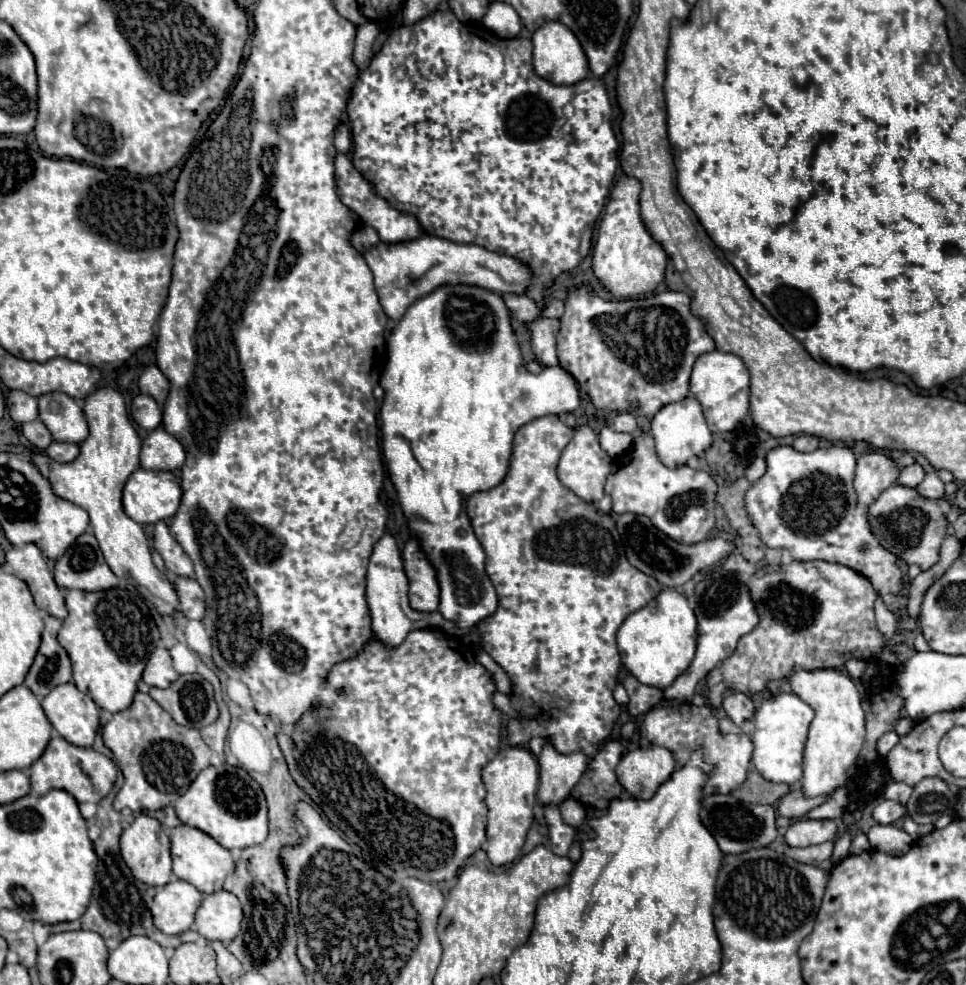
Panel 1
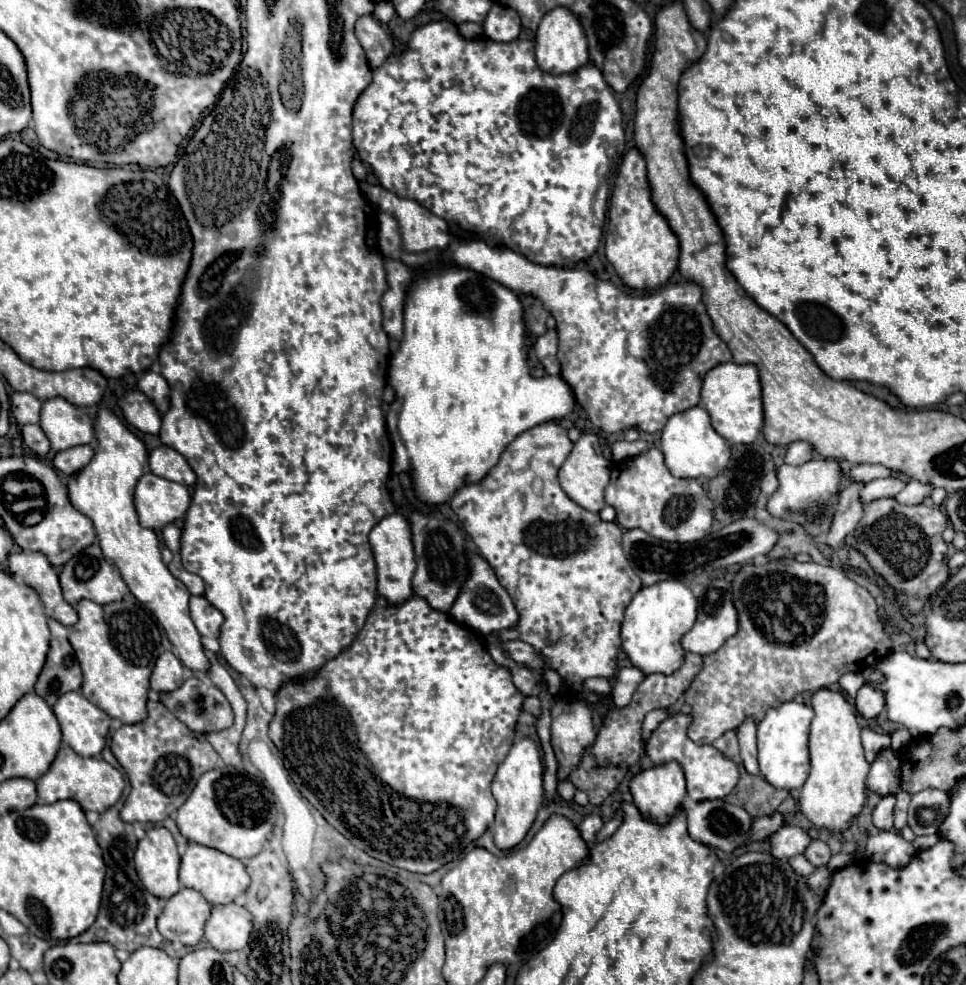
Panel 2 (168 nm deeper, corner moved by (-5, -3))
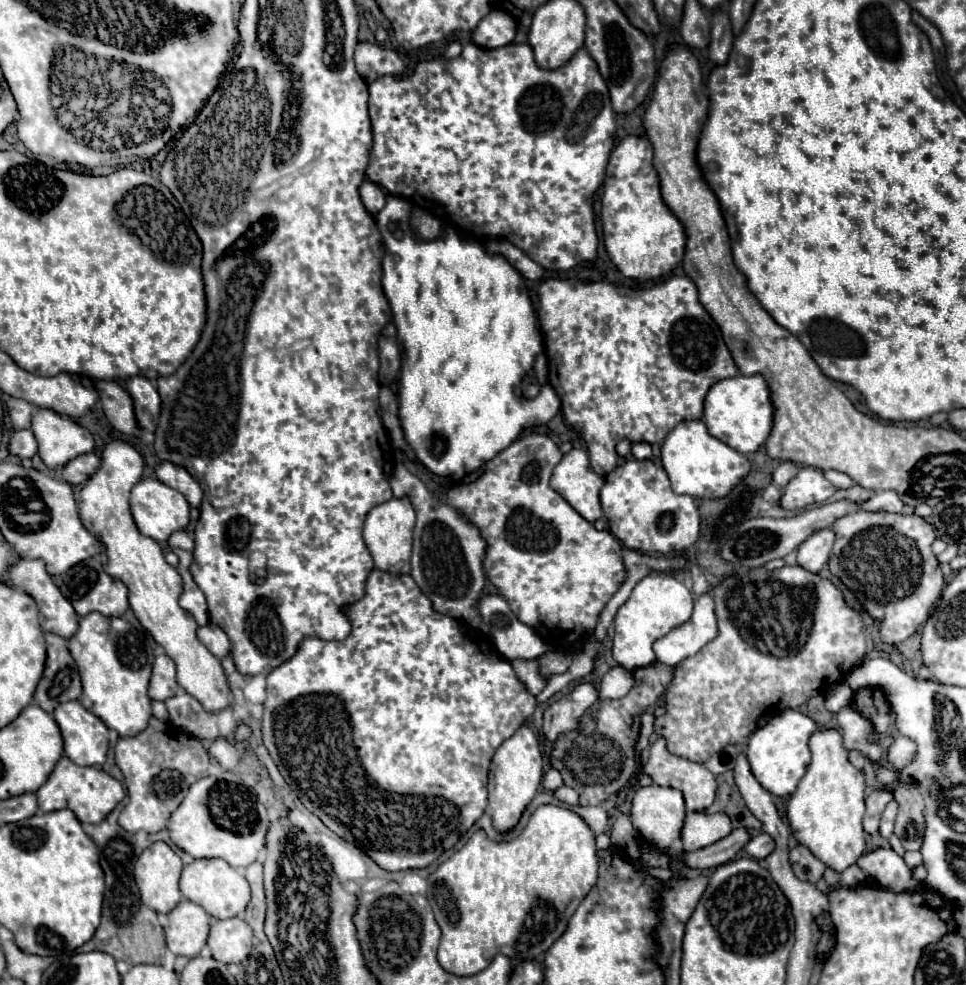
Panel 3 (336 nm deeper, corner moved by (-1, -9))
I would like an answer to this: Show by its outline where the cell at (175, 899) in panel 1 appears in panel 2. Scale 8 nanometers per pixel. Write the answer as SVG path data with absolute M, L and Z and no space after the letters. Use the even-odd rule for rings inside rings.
M185 887L167 899L165 909L157 917L157 929L169 941L197 945L203 937L209 911L209 901L199 891Z

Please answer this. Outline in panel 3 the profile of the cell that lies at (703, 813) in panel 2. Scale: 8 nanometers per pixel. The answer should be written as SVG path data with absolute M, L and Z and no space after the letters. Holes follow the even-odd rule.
M689 813L685 817L683 827L683 847L685 851L697 851L707 847L731 833L731 821L723 813L707 815L707 813Z

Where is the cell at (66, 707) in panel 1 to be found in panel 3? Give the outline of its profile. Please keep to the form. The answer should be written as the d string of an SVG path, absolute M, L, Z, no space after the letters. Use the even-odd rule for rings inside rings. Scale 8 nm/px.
M79 701L61 703L53 719L57 721L65 755L77 765L103 765L107 757L107 727L99 717L89 713Z

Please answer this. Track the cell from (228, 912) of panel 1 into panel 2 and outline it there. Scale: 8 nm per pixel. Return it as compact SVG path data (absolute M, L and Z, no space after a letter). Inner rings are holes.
M213 905L205 925L205 939L217 951L239 951L247 945L251 929L251 913L243 905Z

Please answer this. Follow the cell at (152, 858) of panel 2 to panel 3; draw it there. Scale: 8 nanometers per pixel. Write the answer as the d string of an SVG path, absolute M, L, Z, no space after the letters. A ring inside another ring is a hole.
M157 841L147 847L135 863L135 883L141 901L157 913L169 913L183 899L179 891L181 869L179 855L167 843Z

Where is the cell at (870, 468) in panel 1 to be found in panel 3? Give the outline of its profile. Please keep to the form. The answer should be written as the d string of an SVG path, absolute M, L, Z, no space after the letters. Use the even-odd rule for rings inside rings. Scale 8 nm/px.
M821 529L821 531L813 533L797 549L797 565L811 573L817 573L827 563L833 541L835 541L835 533L831 529Z

